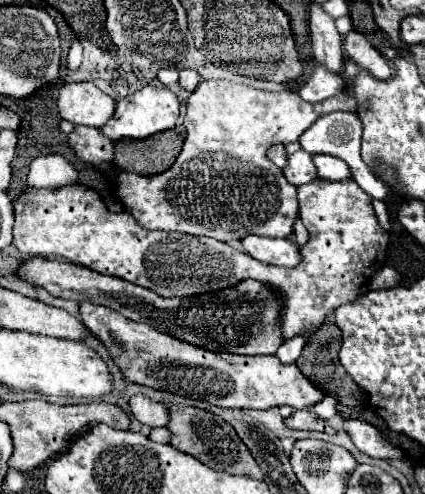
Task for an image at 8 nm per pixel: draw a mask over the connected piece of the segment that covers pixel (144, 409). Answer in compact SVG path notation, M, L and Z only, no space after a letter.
M132 396L130 398L130 408L136 420L140 420L146 426L166 426L168 424L168 408L164 404L152 402L150 398L144 396Z

